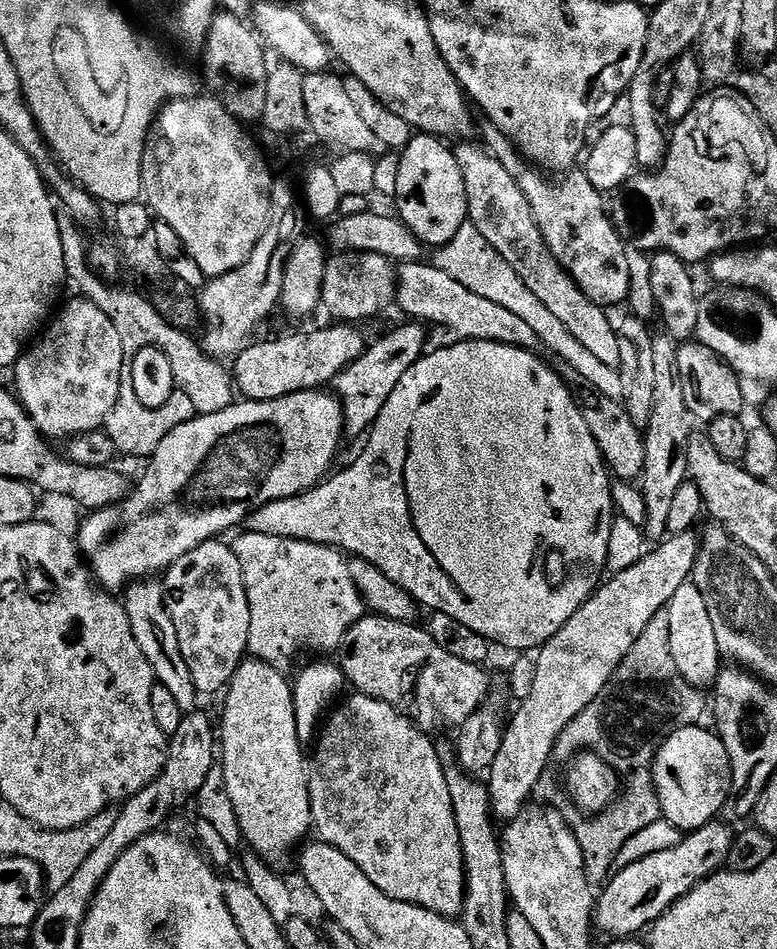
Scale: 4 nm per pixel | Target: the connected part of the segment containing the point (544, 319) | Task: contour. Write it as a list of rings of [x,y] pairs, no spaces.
[[[474,227],[461,230],[450,244],[443,245],[442,250],[437,252],[440,253],[430,260],[431,267],[449,272],[456,283],[466,286],[474,294],[490,298],[490,302],[498,302],[498,306],[506,306],[510,314],[518,314],[518,318],[526,322],[529,333],[533,337],[537,336],[550,351],[557,352],[561,356],[561,361],[569,363],[571,360],[593,360],[597,356],[591,347],[580,343],[574,334],[527,289],[526,282],[516,272],[515,267],[504,260]]]

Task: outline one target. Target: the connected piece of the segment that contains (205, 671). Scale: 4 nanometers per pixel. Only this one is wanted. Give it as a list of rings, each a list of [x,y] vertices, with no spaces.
[[[162,582],[168,593],[166,611],[174,622],[174,630],[178,634],[178,650],[188,668],[196,668],[192,681],[197,693],[223,693],[232,683],[234,674],[246,659],[248,652],[248,634],[238,632],[238,622],[224,618],[226,594],[216,586],[196,586],[196,590],[186,582]]]

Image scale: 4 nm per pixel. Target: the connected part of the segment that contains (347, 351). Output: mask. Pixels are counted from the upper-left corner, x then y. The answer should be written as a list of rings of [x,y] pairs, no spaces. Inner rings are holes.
[[[336,327],[340,328],[312,332],[309,336],[288,336],[285,340],[268,340],[265,344],[249,343],[248,347],[234,360],[234,365],[236,364],[234,384],[236,388],[240,387],[241,397],[244,400],[278,400],[295,392],[310,392],[331,385],[344,369],[351,368],[359,361],[366,349],[366,341],[364,342],[363,338],[352,329],[355,327]]]

